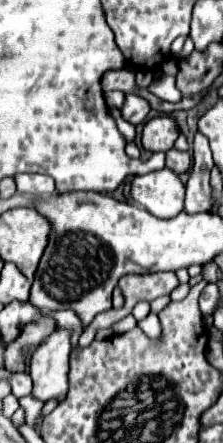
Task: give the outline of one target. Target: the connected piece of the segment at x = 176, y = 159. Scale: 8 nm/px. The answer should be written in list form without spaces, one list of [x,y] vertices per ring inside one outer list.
[[[172,148],[166,154],[166,166],[176,174],[186,174],[190,170],[190,156],[186,152],[178,152]]]

